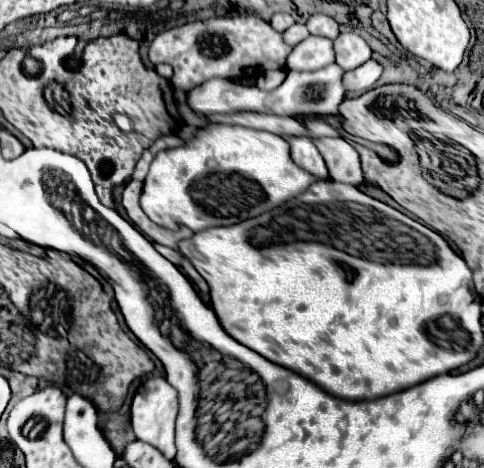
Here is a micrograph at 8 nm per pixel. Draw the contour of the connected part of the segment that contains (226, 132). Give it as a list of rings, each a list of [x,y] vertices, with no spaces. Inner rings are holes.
[[[210,125],[200,129],[196,137],[182,147],[160,151],[146,175],[140,207],[150,221],[164,229],[178,229],[178,225],[188,227],[190,231],[202,231],[218,225],[234,225],[238,221],[262,215],[294,197],[304,193],[314,181],[316,175],[306,173],[302,167],[294,165],[290,159],[288,145],[282,137],[266,131],[256,131],[238,125]]]

